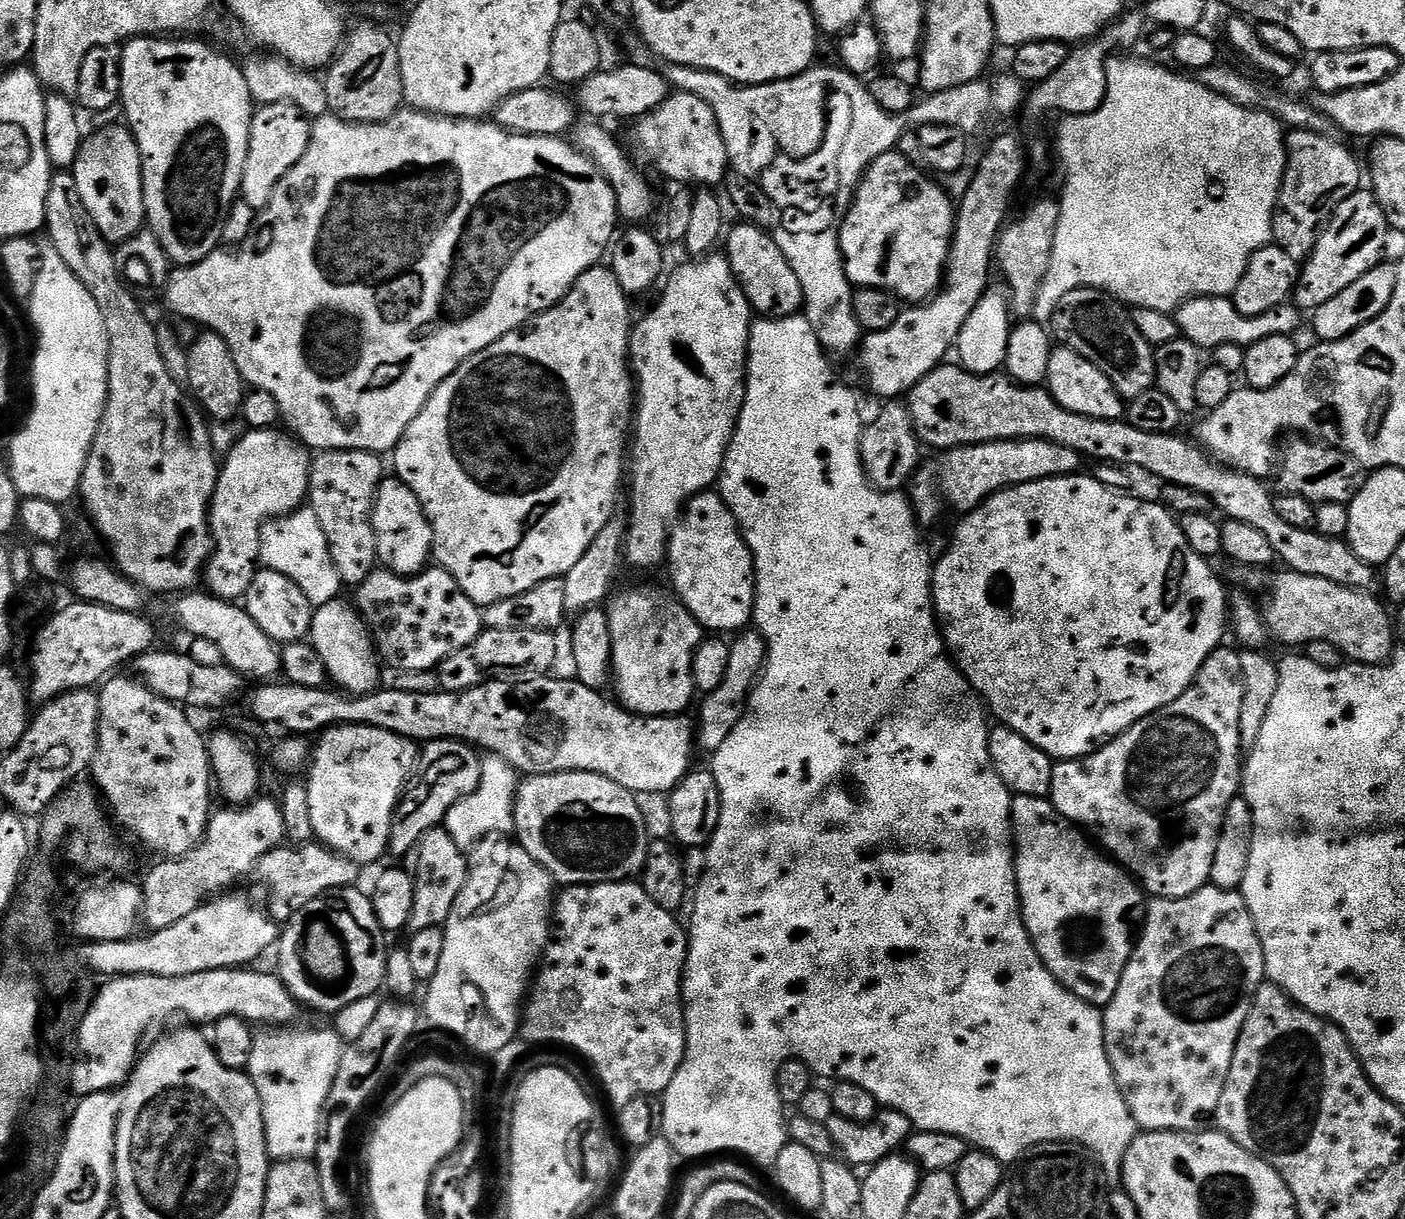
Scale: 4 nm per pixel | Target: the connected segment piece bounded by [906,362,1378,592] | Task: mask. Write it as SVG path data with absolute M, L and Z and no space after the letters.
M956 362L939 364L922 382L906 393L906 407L912 419L912 428L916 431L916 439L921 445L928 444L932 450L947 450L949 448L965 448L971 444L986 444L999 440L1049 440L1058 442L1062 446L1070 446L1070 450L1088 456L1092 462L1103 462L1123 466L1129 470L1141 468L1150 470L1150 474L1158 474L1158 478L1165 484L1186 486L1190 490L1198 490L1198 494L1206 494L1212 500L1213 509L1230 520L1246 522L1246 526L1254 526L1260 531L1266 542L1276 551L1277 557L1285 560L1287 567L1293 572L1314 578L1326 578L1330 582L1338 582L1347 588L1357 588L1359 592L1372 592L1378 584L1378 572L1373 565L1367 564L1344 540L1326 538L1312 528L1299 528L1290 526L1283 518L1278 518L1278 510L1272 505L1273 493L1268 493L1268 488L1263 479L1247 476L1241 472L1234 472L1224 465L1216 463L1199 443L1183 440L1180 434L1150 434L1146 430L1138 430L1133 424L1123 419L1103 420L1090 418L1082 414L1074 414L1066 410L1053 398L1052 393L1044 386L1025 386L1016 383L1011 376L1003 371L991 372L985 376L976 376L967 372Z

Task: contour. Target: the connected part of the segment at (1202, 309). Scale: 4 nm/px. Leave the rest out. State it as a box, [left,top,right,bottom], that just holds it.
[1174,296,1302,350]

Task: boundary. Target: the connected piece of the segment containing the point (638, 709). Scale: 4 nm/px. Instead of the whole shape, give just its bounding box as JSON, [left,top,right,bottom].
[606,584,706,716]

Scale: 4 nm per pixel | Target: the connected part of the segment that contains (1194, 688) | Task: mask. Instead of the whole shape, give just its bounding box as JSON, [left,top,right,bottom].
[1052,646,1243,900]

